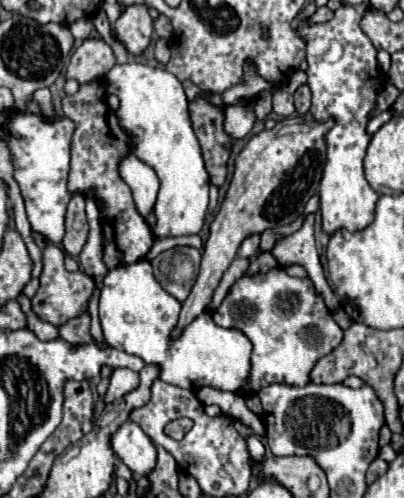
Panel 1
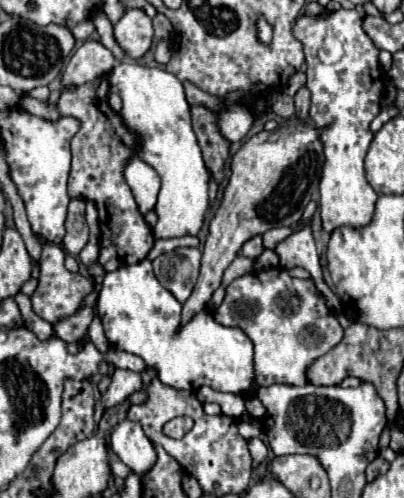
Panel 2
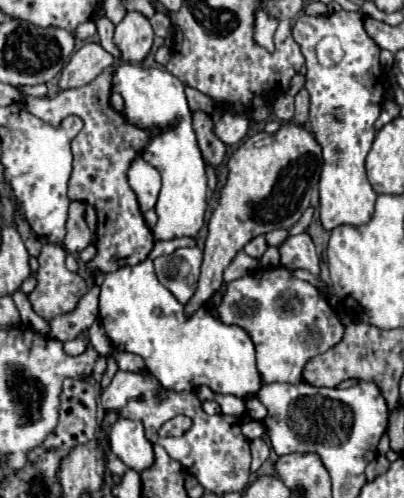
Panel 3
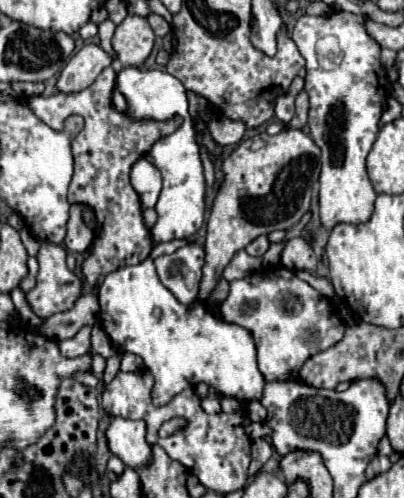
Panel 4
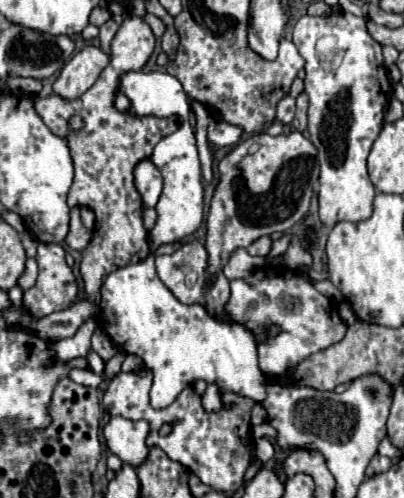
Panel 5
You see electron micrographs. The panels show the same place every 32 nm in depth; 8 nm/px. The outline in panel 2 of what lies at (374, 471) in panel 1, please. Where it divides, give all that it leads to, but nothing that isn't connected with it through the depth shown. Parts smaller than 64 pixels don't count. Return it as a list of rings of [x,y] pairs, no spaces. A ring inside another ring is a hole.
[[[376,458],[376,460],[372,460],[370,464],[368,464],[368,470],[366,470],[366,478],[368,478],[368,482],[372,482],[376,476],[380,476],[380,474],[384,474],[388,470],[388,462],[384,460],[384,458]]]

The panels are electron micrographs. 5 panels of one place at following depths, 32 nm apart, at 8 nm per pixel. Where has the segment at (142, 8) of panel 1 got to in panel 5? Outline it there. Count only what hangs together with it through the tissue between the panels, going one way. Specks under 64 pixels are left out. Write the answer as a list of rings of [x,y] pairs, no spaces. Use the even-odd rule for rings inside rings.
[[[126,16],[120,24],[114,42],[110,64],[94,86],[74,100],[66,100],[58,94],[48,98],[36,98],[36,114],[44,124],[60,136],[68,138],[72,160],[74,160],[74,182],[68,192],[68,206],[88,206],[96,214],[94,236],[86,250],[82,252],[80,272],[84,278],[86,298],[94,304],[100,302],[102,278],[116,268],[136,264],[150,254],[148,232],[142,224],[142,198],[132,182],[134,166],[152,154],[152,148],[160,138],[172,134],[170,120],[160,118],[138,118],[128,112],[118,112],[114,108],[114,94],[118,90],[118,80],[128,70],[140,70],[154,50],[154,34],[150,26],[140,16]],[[70,116],[82,116],[84,128],[80,132],[68,130]]]

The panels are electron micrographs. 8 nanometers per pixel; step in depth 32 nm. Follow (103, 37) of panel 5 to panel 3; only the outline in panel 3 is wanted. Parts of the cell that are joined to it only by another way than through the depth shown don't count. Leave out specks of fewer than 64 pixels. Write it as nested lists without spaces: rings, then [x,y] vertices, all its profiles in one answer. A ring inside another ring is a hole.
[[[98,16],[98,18],[94,18],[94,24],[96,24],[96,28],[98,28],[98,34],[100,34],[100,44],[112,54],[112,56],[120,56],[120,52],[118,52],[118,48],[116,48],[116,44],[112,42],[112,34],[114,34],[114,24],[106,18],[106,16]]]

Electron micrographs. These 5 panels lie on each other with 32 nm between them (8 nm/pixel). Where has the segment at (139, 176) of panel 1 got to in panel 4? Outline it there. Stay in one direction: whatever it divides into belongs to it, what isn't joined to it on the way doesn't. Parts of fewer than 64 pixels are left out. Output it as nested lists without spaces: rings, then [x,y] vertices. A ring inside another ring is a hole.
[[[140,158],[130,170],[130,184],[140,196],[142,210],[154,208],[162,190],[162,176],[156,166],[152,166],[148,160]]]

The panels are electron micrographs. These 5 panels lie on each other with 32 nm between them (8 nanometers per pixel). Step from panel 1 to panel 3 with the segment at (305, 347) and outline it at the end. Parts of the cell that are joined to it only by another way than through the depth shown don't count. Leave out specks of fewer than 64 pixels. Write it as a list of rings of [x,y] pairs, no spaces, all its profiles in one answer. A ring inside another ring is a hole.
[[[282,266],[258,270],[230,282],[216,318],[224,324],[236,324],[244,328],[254,340],[256,368],[260,372],[262,384],[304,382],[304,364],[336,346],[344,334],[344,326],[330,308],[326,296],[320,294],[310,282],[294,278]]]

